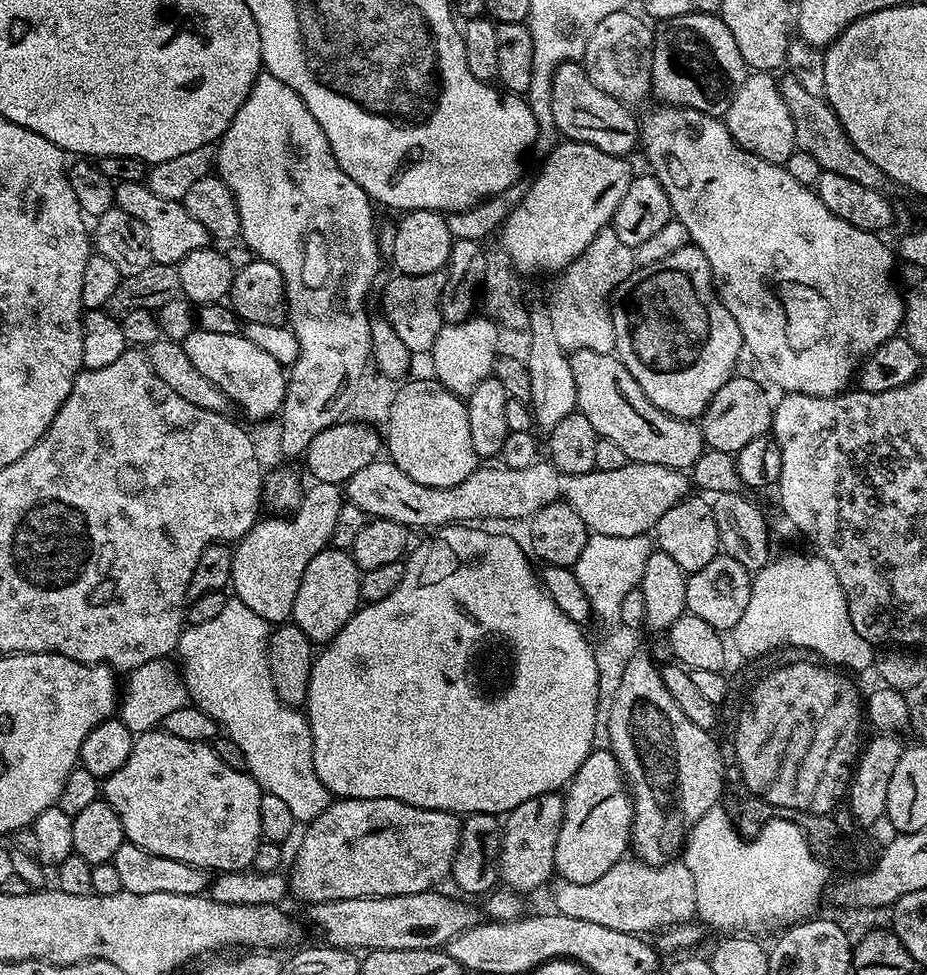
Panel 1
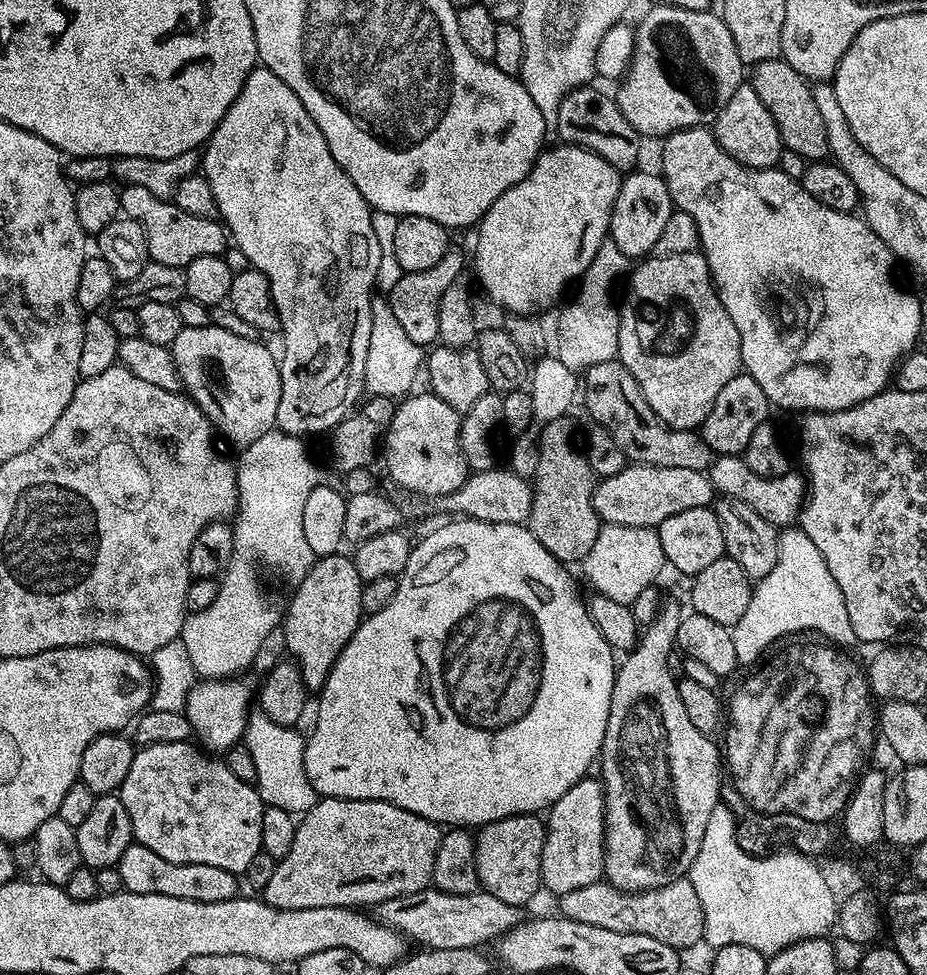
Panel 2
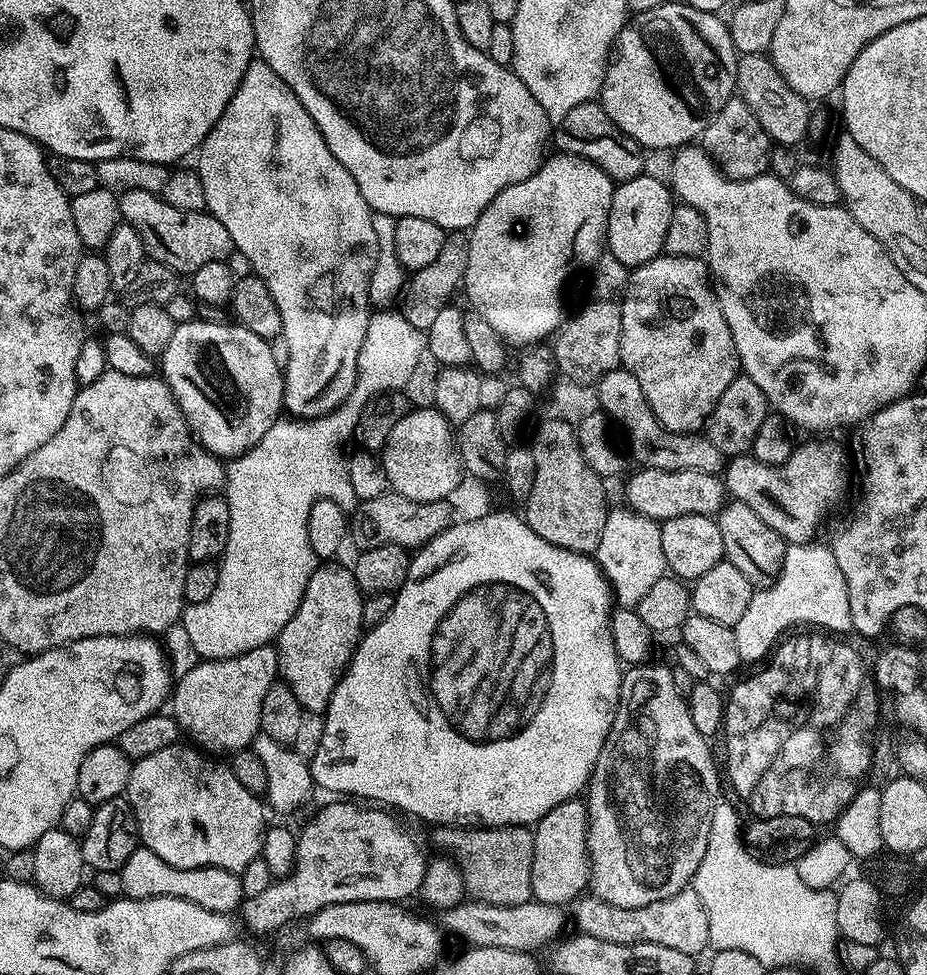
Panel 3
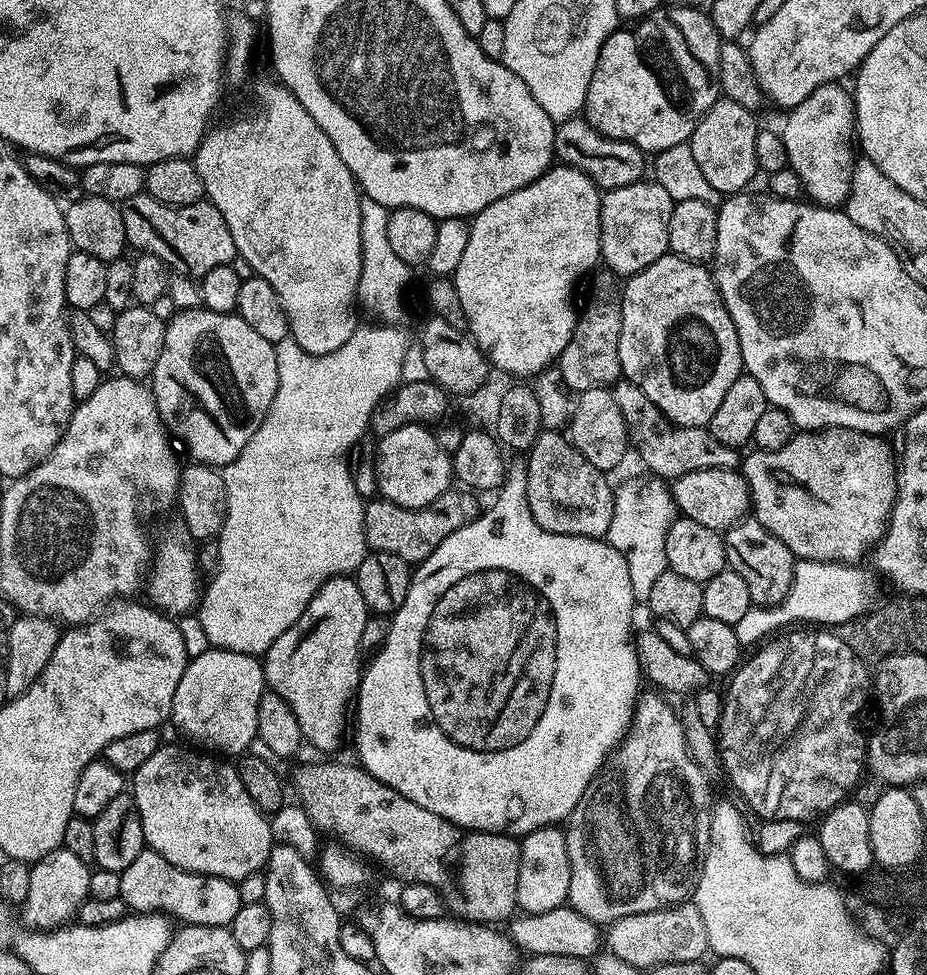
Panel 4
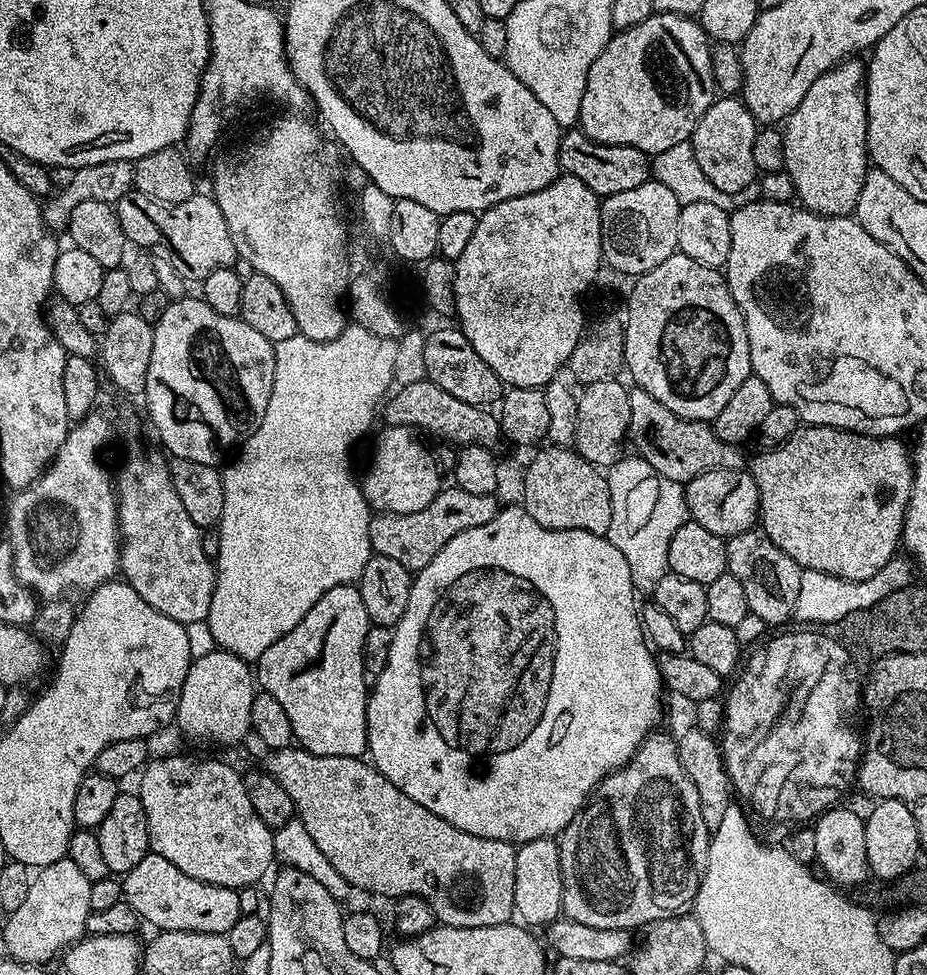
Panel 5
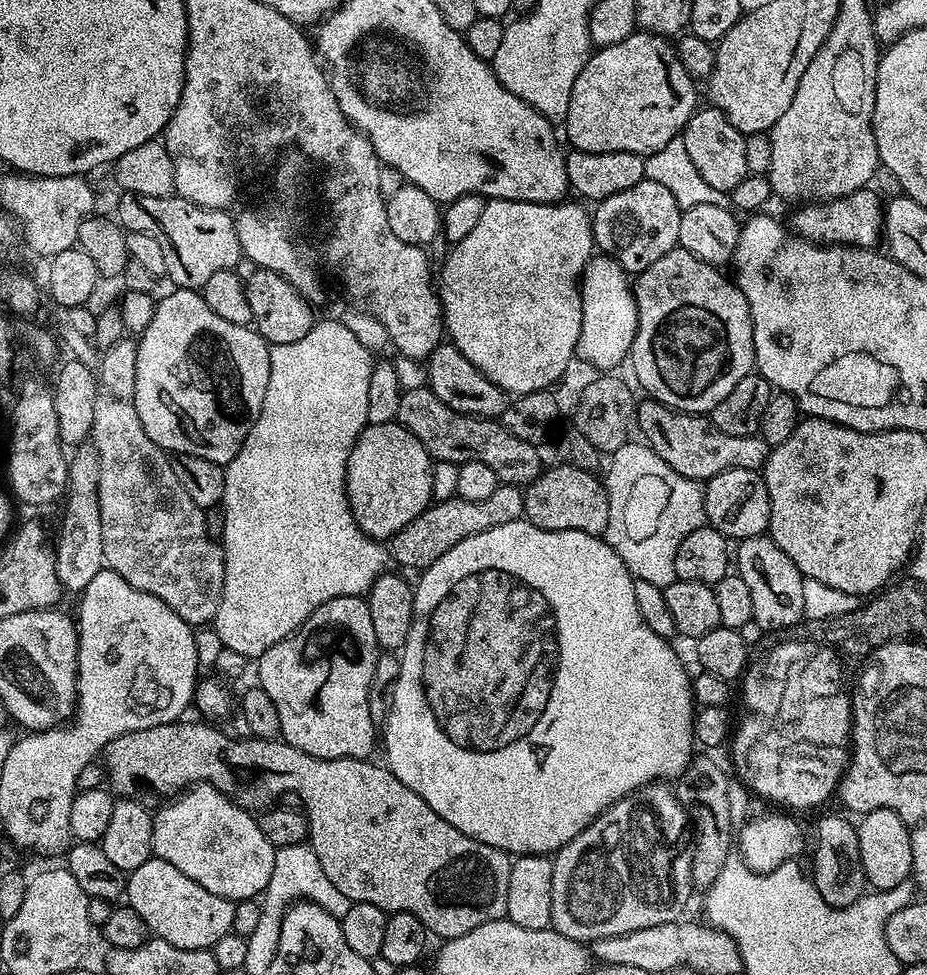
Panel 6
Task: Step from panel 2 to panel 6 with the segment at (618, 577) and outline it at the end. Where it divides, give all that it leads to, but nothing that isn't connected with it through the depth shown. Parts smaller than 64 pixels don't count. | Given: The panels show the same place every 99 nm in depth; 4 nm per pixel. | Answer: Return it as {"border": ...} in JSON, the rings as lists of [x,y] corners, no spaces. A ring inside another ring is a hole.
{"border":[[[629,442],[623,444],[618,451],[611,453],[609,462],[606,464],[606,472],[608,468],[608,476],[606,475],[606,487],[608,490],[608,501],[610,502],[610,514],[606,522],[606,530],[602,533],[603,539],[607,540],[609,546],[618,554],[618,558],[622,558],[622,562],[628,568],[628,573],[637,580],[642,582],[651,582],[653,586],[665,588],[670,586],[676,575],[674,570],[674,554],[678,554],[678,546],[682,546],[682,538],[686,538],[686,534],[694,534],[694,530],[705,527],[704,518],[704,484],[698,480],[691,480],[682,474],[678,474],[670,466],[666,466],[666,462],[662,462],[662,458],[658,458],[658,454],[654,454],[654,450],[650,450],[648,445],[643,442]]]}

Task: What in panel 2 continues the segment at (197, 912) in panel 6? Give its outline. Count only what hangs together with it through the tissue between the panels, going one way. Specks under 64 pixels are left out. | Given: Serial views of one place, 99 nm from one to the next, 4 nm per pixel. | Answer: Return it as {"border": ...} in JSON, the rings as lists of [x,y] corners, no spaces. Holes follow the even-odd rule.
{"border":[[[132,843],[122,854],[119,862],[125,892],[134,894],[162,894],[170,898],[182,898],[190,902],[226,902],[237,899],[240,888],[237,873],[221,870],[219,866],[202,866],[201,864],[183,864],[166,862],[159,854],[154,854],[146,846]]]}

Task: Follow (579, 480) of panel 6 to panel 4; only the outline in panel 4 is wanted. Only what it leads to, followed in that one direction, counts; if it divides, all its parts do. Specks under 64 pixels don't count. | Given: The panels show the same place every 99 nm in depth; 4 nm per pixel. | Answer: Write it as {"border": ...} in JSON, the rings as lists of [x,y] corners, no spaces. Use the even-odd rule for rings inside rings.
{"border":[[[541,430],[538,438],[526,452],[528,477],[526,478],[526,494],[530,514],[534,514],[534,522],[542,526],[542,530],[567,536],[585,536],[595,540],[607,537],[610,522],[614,514],[614,488],[608,485],[609,477],[599,472],[572,445],[571,439],[560,430]]]}

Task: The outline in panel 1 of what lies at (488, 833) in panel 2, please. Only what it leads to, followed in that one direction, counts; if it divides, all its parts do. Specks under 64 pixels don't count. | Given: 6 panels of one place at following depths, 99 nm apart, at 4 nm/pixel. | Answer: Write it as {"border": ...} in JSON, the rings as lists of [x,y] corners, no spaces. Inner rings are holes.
{"border":[[[559,791],[530,798],[530,802],[522,802],[522,806],[507,813],[502,824],[502,847],[498,867],[500,880],[508,883],[505,885],[511,891],[525,894],[524,892],[532,892],[535,888],[542,887],[544,883],[547,885],[553,879],[556,870],[554,846],[558,842],[558,830],[562,830],[563,817],[564,796]]]}

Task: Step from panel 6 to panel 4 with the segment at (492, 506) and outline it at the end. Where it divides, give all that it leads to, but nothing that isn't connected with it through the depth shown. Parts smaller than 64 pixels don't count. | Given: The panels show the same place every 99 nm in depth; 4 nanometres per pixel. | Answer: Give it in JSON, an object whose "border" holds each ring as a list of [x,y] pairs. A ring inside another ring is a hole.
{"border":[[[456,490],[443,492],[438,499],[425,508],[403,508],[383,498],[369,501],[364,510],[364,537],[371,551],[398,554],[410,566],[421,564],[454,530],[469,519],[470,513]]]}

